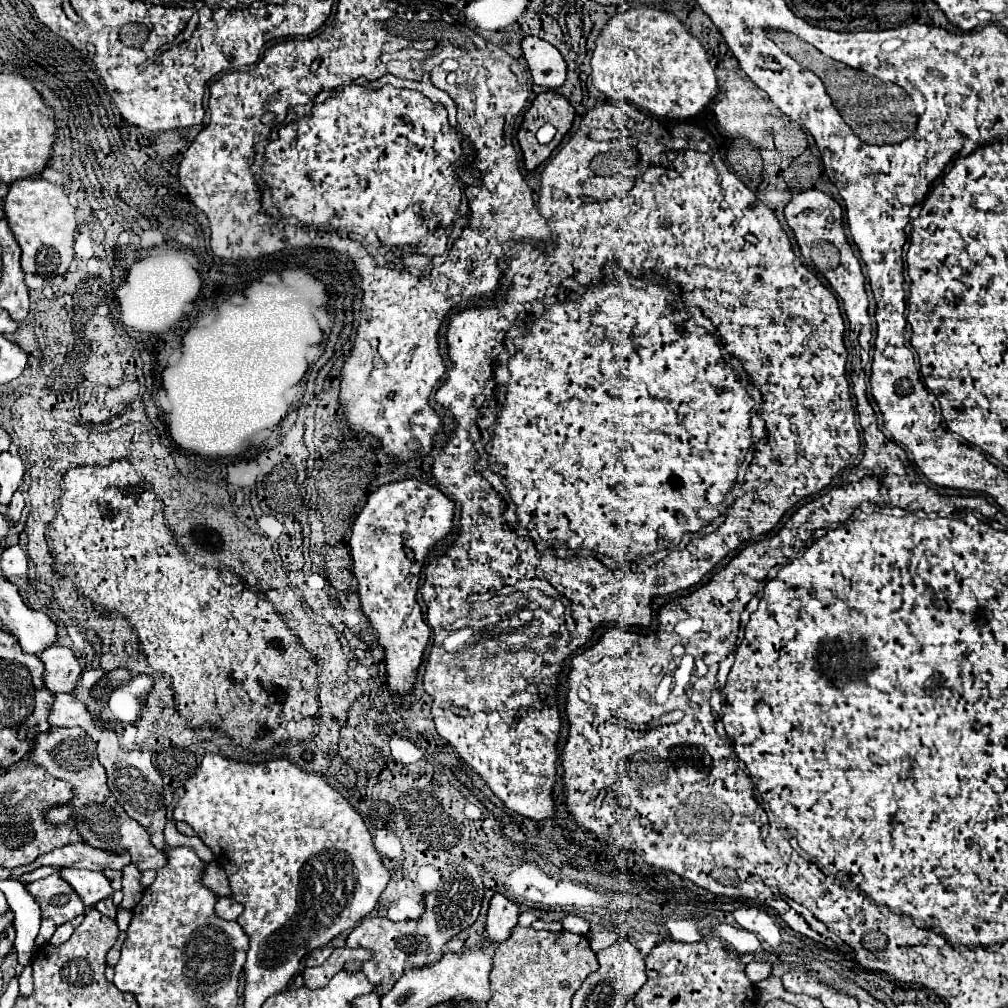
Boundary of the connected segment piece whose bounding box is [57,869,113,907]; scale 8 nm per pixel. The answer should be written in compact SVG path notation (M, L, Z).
M59 869L57 875L63 877L75 889L75 893L81 897L83 905L87 905L87 907L93 907L95 903L111 897L111 893L113 893L111 881L103 873L97 873L97 871Z

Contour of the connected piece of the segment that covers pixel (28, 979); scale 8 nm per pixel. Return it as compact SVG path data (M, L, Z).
M27 965L23 969L23 973L19 975L19 985L21 985L21 997L29 997L33 995L33 977L31 977L31 965Z

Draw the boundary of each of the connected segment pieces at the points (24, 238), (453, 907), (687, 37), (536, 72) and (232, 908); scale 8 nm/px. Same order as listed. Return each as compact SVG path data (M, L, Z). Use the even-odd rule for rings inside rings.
M41 177L17 179L9 185L3 199L5 219L21 247L21 267L23 273L41 273L51 277L55 273L65 273L73 261L73 237L77 231L75 207L69 203L63 187L53 185Z
M467 867L467 873L445 875L437 889L425 895L427 909L417 921L391 923L389 919L381 917L363 919L349 934L346 945L367 947L375 953L375 961L363 965L363 973L373 983L373 993L383 997L407 969L435 965L443 957L443 945L475 923L481 909L481 899L483 883L479 881L477 871L473 871L473 867Z
M647 5L629 7L605 25L597 39L591 67L593 87L605 95L605 103L619 107L629 104L655 117L695 117L717 95L717 79L701 43L675 15Z
M525 37L521 47L535 85L545 89L559 89L565 83L567 65L551 43L537 37Z
M219 897L217 903L215 903L215 911L217 911L219 917L233 921L233 919L237 919L241 915L243 905L237 903L233 897Z

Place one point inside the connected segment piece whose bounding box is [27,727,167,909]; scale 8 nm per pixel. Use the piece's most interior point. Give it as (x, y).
(69, 754)

